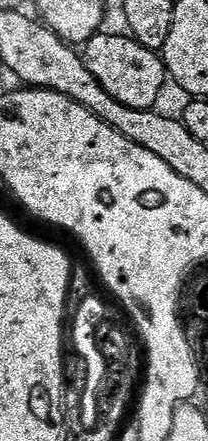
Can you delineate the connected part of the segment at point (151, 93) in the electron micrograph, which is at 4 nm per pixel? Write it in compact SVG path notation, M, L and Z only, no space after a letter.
M108 31L96 33L91 40L85 42L83 56L87 71L91 71L91 75L103 83L107 95L115 95L115 99L119 99L119 103L127 103L127 107L152 109L155 98L159 96L159 87L163 87L167 80L162 54L143 47L128 35L120 37Z

